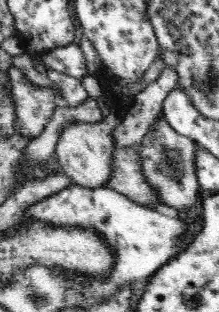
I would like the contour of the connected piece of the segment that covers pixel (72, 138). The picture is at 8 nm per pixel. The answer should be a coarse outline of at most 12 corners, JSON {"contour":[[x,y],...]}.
{"contour":[[122,117],[74,123],[55,156],[71,184],[108,187]]}

